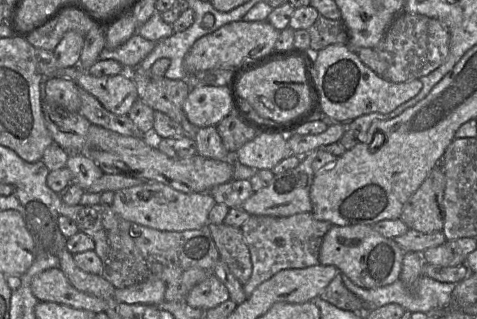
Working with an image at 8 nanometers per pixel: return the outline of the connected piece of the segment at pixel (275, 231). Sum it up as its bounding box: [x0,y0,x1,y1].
[240,212,331,297]

